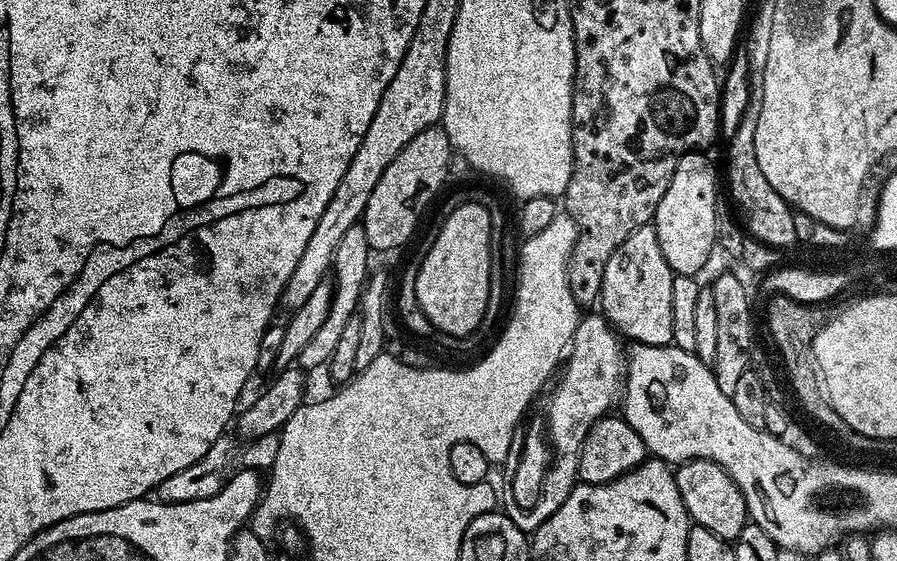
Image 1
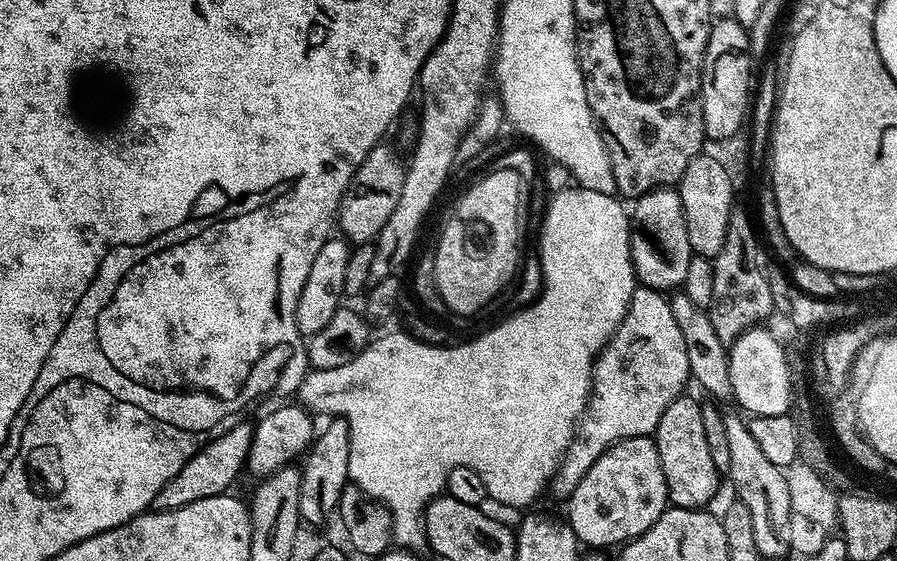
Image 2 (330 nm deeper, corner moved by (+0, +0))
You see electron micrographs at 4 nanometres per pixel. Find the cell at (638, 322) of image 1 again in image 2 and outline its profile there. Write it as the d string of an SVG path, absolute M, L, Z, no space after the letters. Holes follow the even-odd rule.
M672 186L655 188L645 196L635 197L633 204L636 205L630 208L630 250L636 279L643 287L671 293L683 285L686 269L694 255L692 243L686 234L686 218L680 193Z

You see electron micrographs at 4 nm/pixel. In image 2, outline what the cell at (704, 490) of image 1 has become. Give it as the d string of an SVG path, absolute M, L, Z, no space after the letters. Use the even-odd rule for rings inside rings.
M681 394L678 398L674 398L674 402L670 402L670 406L666 406L666 414L662 414L662 422L658 422L654 433L656 442L656 449L658 450L658 458L662 462L662 474L666 478L666 486L668 487L669 501L677 508L704 508L712 500L712 495L716 492L716 487L719 486L720 480L722 484L722 474L717 471L714 462L710 459L710 446L706 446L706 430L702 426L702 404L701 401L696 401L694 397L689 394Z

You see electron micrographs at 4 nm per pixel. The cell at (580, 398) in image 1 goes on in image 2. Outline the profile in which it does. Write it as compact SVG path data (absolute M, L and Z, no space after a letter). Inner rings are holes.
M636 287L618 330L596 357L588 404L564 459L552 476L550 492L560 502L566 502L578 482L586 478L586 470L610 446L631 436L652 436L658 422L662 422L662 414L666 414L666 406L687 389L684 388L687 384L690 384L690 361L686 359L682 330L674 322L671 299L654 288Z

